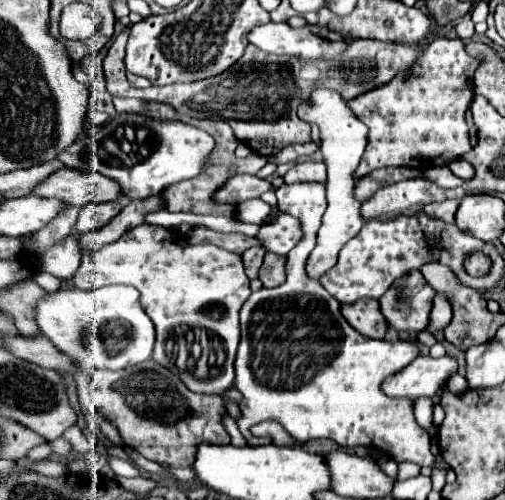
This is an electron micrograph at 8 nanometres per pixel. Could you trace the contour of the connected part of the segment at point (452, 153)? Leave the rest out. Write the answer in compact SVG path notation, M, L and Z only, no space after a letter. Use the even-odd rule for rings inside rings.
M438 37L424 55L420 55L408 71L400 71L392 83L350 99L350 111L368 127L368 145L354 171L356 179L380 167L408 165L426 169L446 165L470 151L464 113L472 101L472 75L478 65L480 59L470 57L460 39Z

